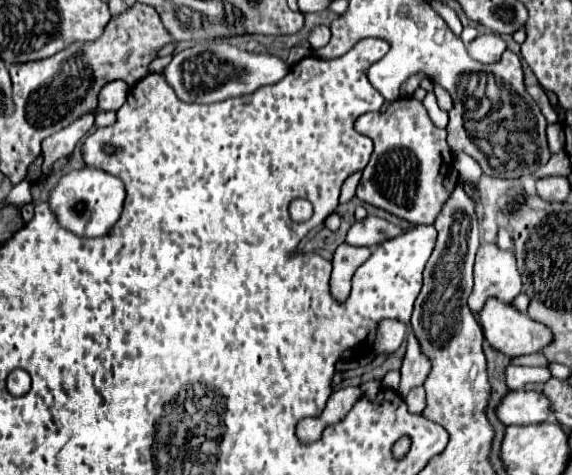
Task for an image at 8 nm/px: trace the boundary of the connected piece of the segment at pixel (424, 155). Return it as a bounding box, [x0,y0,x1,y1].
[355,97,453,225]

